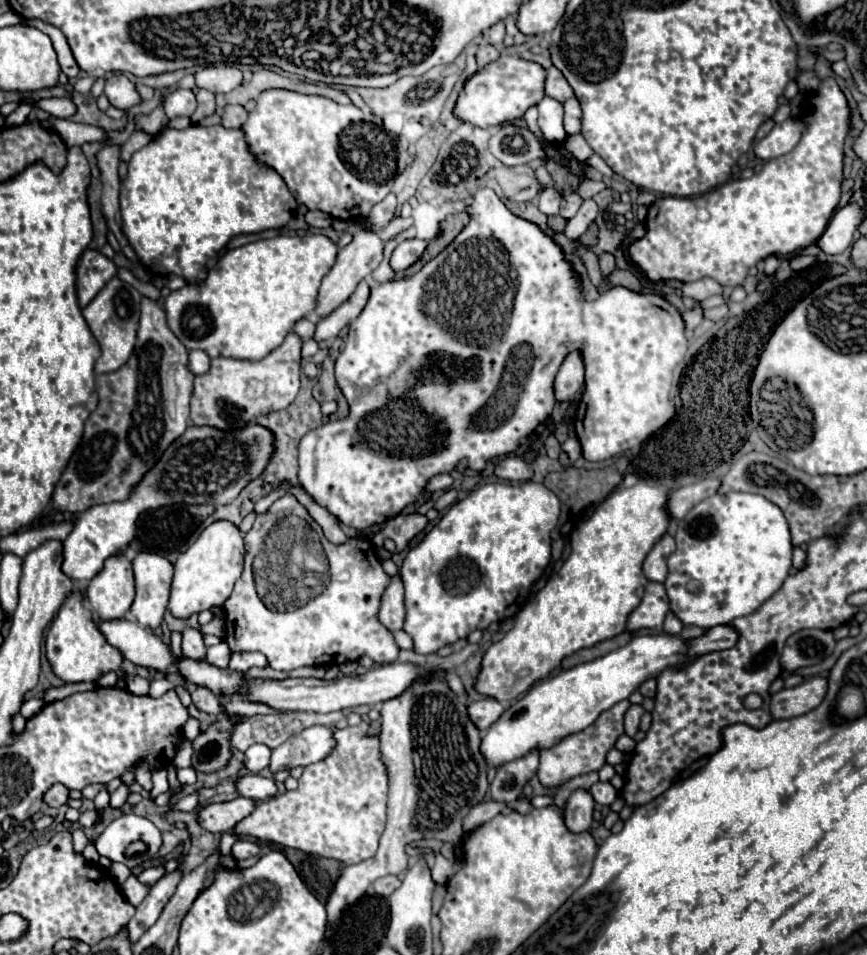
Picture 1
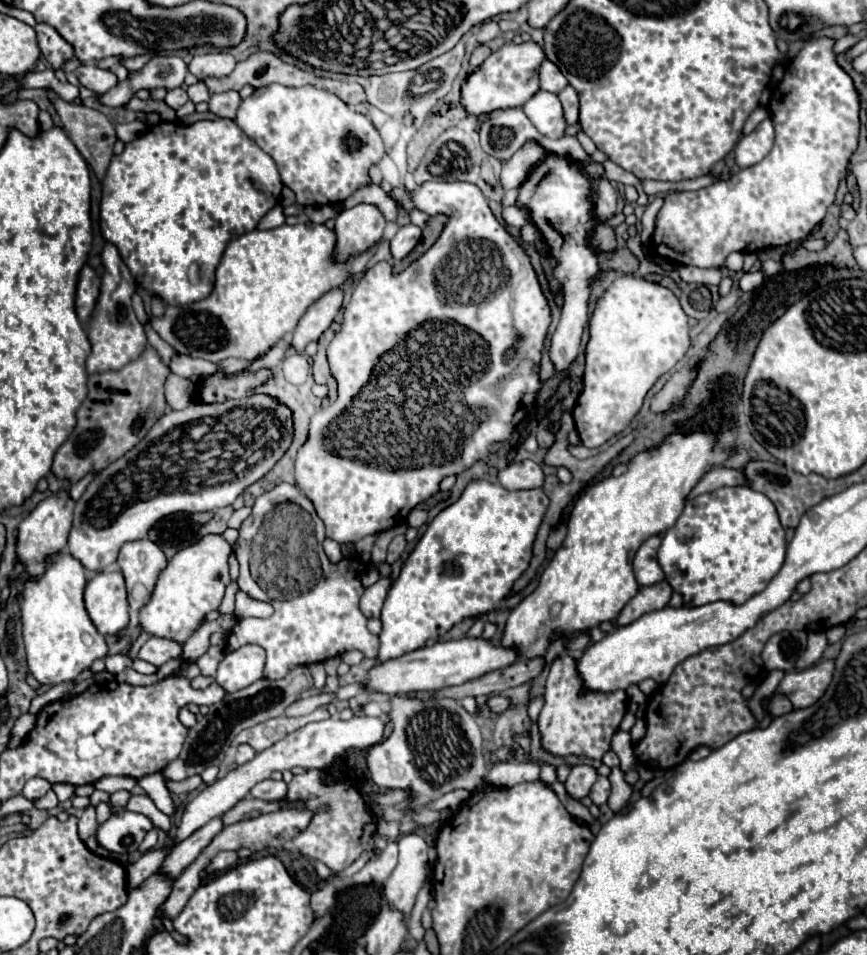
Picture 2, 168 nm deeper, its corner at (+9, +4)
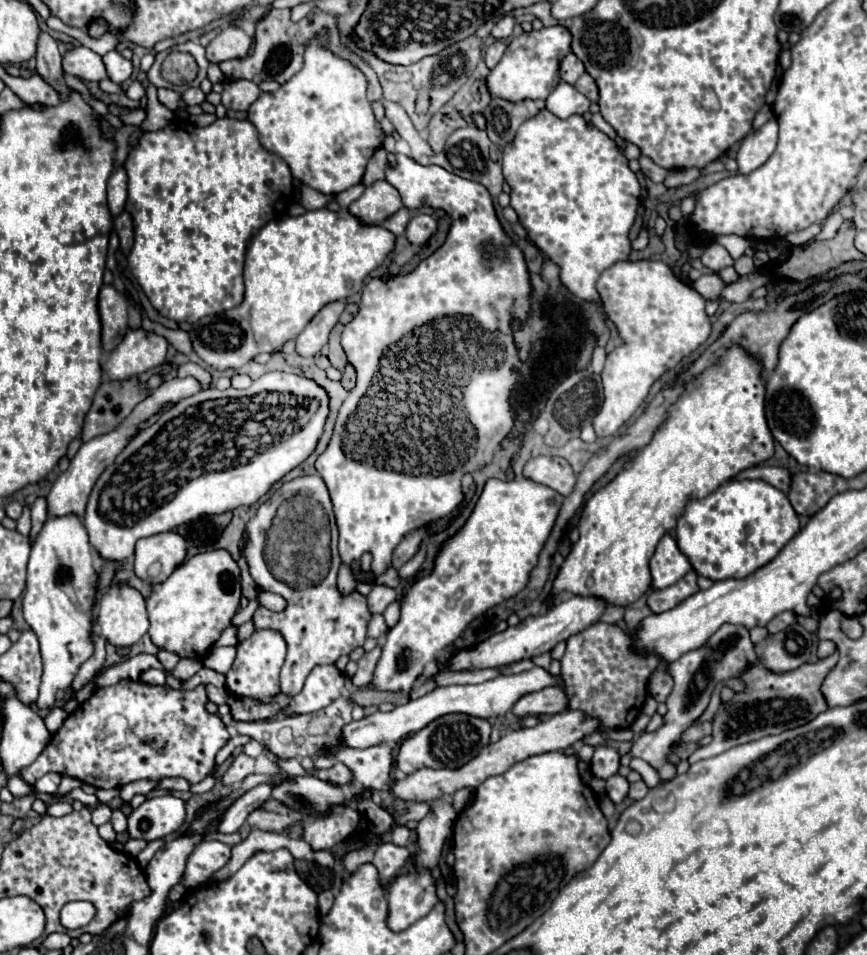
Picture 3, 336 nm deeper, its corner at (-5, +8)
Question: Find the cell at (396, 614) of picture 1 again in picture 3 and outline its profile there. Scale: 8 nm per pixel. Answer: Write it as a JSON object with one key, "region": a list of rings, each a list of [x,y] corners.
{"region":[[[374,584],[372,590],[370,590],[370,594],[366,596],[366,600],[368,600],[368,610],[372,614],[378,614],[378,612],[384,612],[390,602],[396,600],[396,592],[392,588]]]}

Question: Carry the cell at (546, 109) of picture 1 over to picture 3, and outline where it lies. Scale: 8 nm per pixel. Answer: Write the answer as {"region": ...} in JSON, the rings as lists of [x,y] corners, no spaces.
{"region":[[[560,82],[546,98],[546,108],[560,118],[568,118],[572,114],[584,114],[588,112],[590,104],[592,102],[568,82]]]}

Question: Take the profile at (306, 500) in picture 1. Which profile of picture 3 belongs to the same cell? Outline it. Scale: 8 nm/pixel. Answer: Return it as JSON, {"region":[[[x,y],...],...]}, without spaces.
{"region":[[[340,566],[340,574],[338,574],[338,590],[340,590],[340,594],[348,596],[348,594],[354,592],[354,588],[356,588],[356,580],[354,580],[350,568]]]}

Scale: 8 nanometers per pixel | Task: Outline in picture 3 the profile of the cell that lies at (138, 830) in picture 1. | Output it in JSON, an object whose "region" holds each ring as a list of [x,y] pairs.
{"region":[[[152,796],[128,816],[128,834],[146,842],[176,832],[186,820],[186,802],[178,796]]]}

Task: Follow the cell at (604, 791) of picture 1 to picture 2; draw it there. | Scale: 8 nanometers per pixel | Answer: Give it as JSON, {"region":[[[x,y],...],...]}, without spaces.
{"region":[[[598,776],[598,780],[594,782],[594,786],[592,786],[592,790],[590,790],[592,802],[594,802],[596,806],[600,806],[600,804],[604,804],[604,802],[608,800],[608,796],[610,796],[610,782],[608,782],[608,778]]]}

